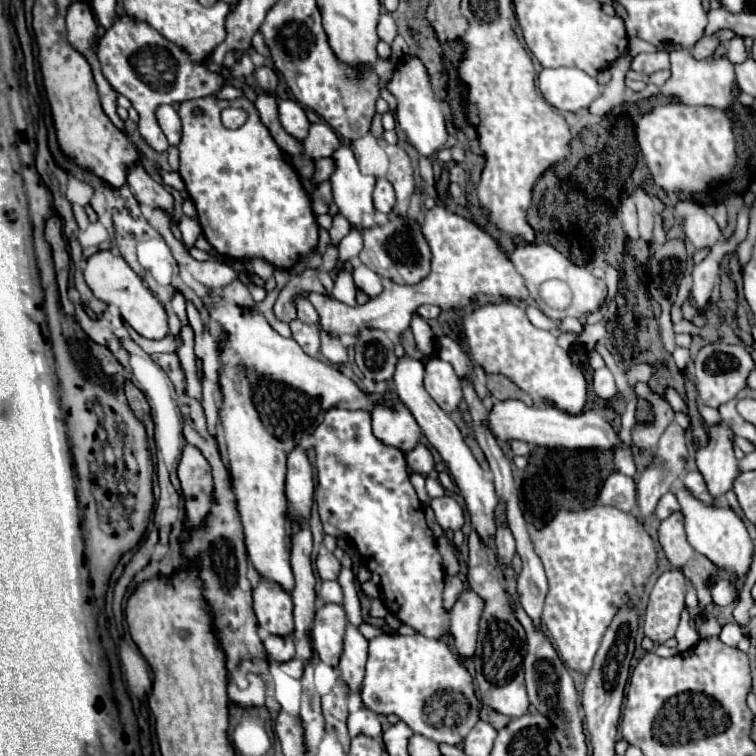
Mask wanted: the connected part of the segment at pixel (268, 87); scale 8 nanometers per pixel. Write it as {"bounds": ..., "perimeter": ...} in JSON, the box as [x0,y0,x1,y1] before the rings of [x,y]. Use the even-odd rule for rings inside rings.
{"bounds":[255,65,277,91],"perimeter":[[[261,65],[261,67],[257,67],[255,69],[255,77],[257,77],[257,83],[265,89],[265,91],[275,91],[275,87],[277,87],[277,73],[271,69],[271,67],[267,67],[267,65]]]}

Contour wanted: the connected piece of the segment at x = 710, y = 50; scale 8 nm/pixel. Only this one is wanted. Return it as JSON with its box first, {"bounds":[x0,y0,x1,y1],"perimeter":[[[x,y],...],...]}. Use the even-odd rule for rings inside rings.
{"bounds":[693,35,721,59],"perimeter":[[[713,35],[713,37],[703,37],[701,41],[697,41],[697,45],[693,47],[693,57],[697,59],[707,59],[707,57],[713,57],[715,55],[715,49],[721,45],[719,37]]]}

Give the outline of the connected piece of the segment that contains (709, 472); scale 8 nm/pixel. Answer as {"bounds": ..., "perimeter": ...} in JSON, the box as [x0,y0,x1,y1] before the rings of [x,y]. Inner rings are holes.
{"bounds":[697,425,739,507],"perimeter":[[[719,425],[719,427],[709,427],[709,443],[707,447],[697,449],[697,467],[707,483],[707,489],[711,493],[711,497],[715,499],[713,505],[719,507],[723,503],[723,495],[733,489],[735,479],[739,477],[739,461],[733,455],[733,441],[731,441],[731,433],[727,425]]]}

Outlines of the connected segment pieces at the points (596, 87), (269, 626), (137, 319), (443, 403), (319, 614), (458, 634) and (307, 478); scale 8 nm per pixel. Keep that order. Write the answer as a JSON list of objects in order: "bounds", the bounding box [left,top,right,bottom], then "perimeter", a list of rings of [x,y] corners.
[{"bounds":[539,67,601,111],"perimeter":[[[577,67],[543,69],[539,73],[539,89],[545,101],[559,111],[579,111],[601,95],[601,85]]]},{"bounds":[253,579,293,635],"perimeter":[[[261,579],[259,587],[253,589],[253,611],[257,615],[259,627],[271,635],[293,635],[293,601],[279,585],[269,585]]]},{"bounds":[83,249,169,339],"perimeter":[[[109,249],[109,251],[97,251],[95,255],[91,255],[85,263],[85,269],[83,269],[83,275],[85,275],[85,281],[87,285],[91,287],[93,295],[109,305],[121,305],[119,311],[121,311],[121,317],[143,337],[147,339],[163,339],[169,329],[167,329],[167,315],[165,315],[165,309],[163,305],[159,303],[159,299],[143,285],[141,277],[125,263],[125,259]]]},{"bounds":[425,357,463,413],"perimeter":[[[429,357],[425,363],[425,389],[445,413],[453,413],[463,397],[461,379],[455,369],[439,357]]]},{"bounds":[311,603,347,667],"perimeter":[[[323,603],[315,611],[315,621],[311,629],[313,647],[319,659],[331,667],[337,667],[343,649],[343,635],[347,627],[347,615],[339,603]]]},{"bounds":[451,589,485,659],"perimeter":[[[465,589],[451,609],[451,635],[455,639],[453,649],[463,659],[473,657],[475,653],[483,607],[485,607],[485,601],[475,591]]]},{"bounds":[285,445,313,519],"perimeter":[[[295,445],[295,449],[287,457],[287,481],[285,481],[285,493],[289,499],[291,517],[295,519],[309,519],[311,503],[313,503],[313,469],[305,455],[305,449],[301,445]]]}]

